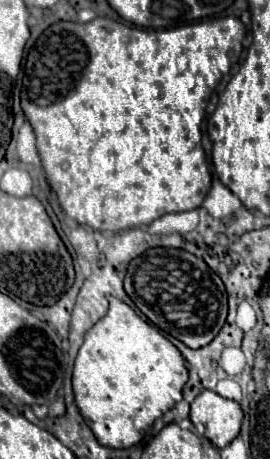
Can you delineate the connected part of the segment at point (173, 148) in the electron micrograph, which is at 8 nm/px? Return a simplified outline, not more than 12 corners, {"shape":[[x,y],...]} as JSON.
{"shape":[[234,16],[56,22],[20,106],[64,212],[200,208]]}

